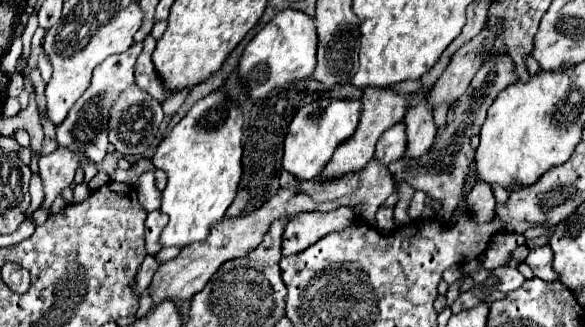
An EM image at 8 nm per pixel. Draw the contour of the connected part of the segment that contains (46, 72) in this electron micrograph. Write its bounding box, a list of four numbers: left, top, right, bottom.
[38,39,52,84]

